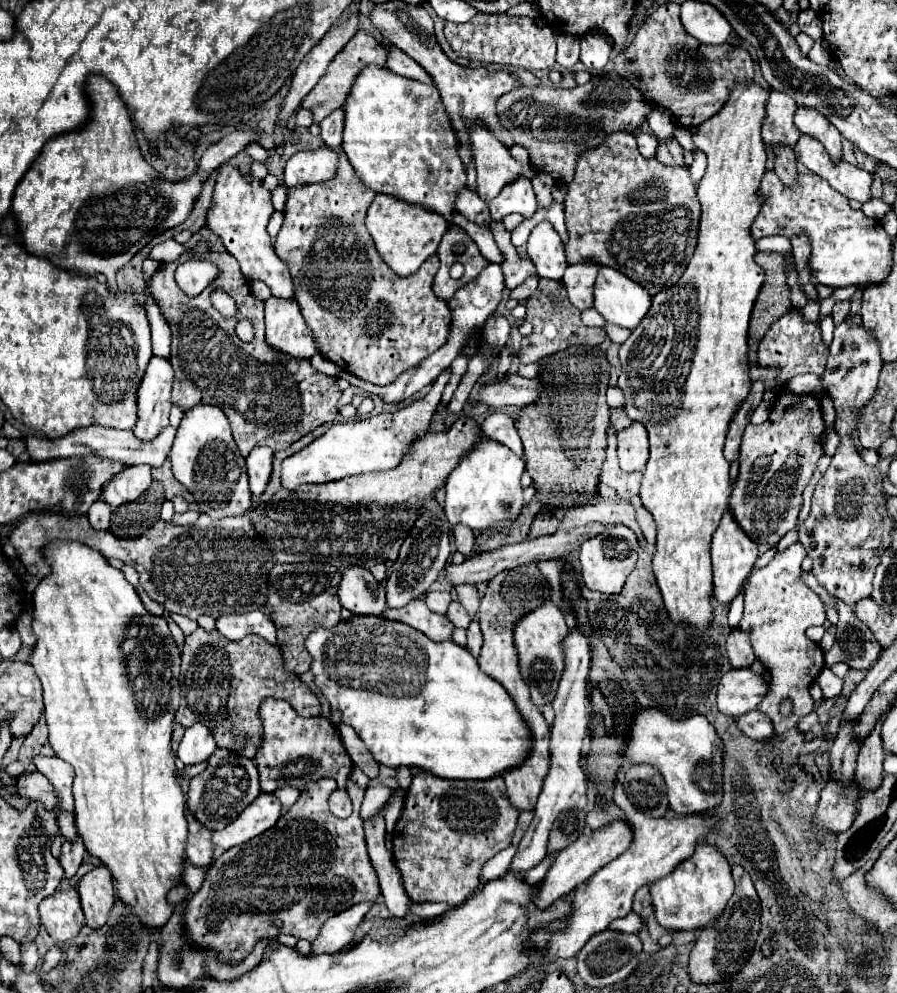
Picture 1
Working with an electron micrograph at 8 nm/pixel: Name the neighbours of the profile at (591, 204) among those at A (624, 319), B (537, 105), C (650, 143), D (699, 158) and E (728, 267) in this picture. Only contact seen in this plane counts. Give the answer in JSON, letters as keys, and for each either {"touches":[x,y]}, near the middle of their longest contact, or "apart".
{"A":{"touches":[629,277]},"B":{"touches":[596,145]},"C":{"touches":[640,151]},"D":{"touches":[691,176]},"E":{"touches":[694,247]}}

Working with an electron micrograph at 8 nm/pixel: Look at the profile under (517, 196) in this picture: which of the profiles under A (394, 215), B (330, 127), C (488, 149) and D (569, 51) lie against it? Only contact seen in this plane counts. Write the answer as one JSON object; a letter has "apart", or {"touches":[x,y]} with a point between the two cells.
{"A":"apart","B":"apart","C":{"touches":[509,182]},"D":"apart"}

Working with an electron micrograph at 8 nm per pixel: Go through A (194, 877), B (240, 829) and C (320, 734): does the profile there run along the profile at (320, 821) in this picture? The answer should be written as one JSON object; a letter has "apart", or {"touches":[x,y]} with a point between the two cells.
{"A":{"touches":[200,885]},"B":{"touches":[258,835]},"C":{"touches":[318,780]}}

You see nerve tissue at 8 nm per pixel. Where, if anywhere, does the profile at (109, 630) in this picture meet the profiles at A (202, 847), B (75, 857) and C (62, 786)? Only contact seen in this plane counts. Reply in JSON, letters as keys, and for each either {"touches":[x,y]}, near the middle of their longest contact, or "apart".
{"A":{"touches":[187,833]},"B":{"touches":[83,843]},"C":{"touches":[72,781]}}

